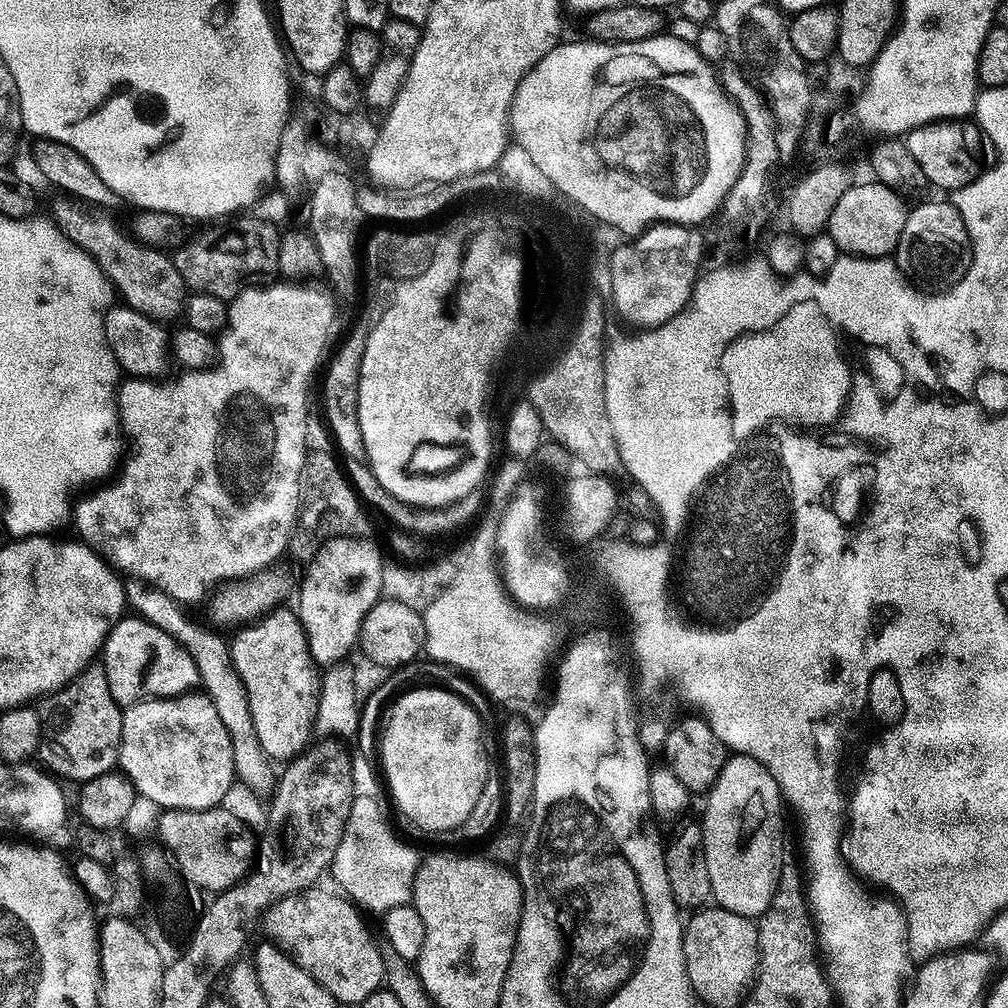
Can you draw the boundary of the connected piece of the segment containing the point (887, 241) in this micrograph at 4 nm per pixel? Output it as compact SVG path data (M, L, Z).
M853 183L852 187L846 190L846 194L842 194L842 198L838 198L838 202L834 202L834 210L830 210L826 236L829 236L840 247L841 253L850 256L882 256L888 258L895 253L898 242L902 238L902 226L906 226L906 218L910 208L909 205L904 205L905 197L901 193L886 187L882 183L871 183Z

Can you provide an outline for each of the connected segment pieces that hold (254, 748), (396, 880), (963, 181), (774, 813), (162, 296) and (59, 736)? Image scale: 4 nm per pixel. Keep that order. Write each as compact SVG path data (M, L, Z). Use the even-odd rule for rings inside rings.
M149 587L148 596L131 597L132 604L137 613L143 619L150 621L158 630L166 630L170 638L174 638L194 660L198 670L200 684L218 711L218 718L230 734L231 746L234 748L234 764L237 781L252 790L258 796L269 795L275 788L276 770L274 772L272 761L269 759L261 742L258 740L258 732L254 727L253 714L250 712L249 694L246 693L245 683L242 682L237 668L233 666L231 647L211 627L204 627L190 620L182 611L181 605L172 600L164 592L157 588Z
M356 794L346 828L346 838L339 842L330 867L331 874L336 875L340 883L339 891L353 904L376 914L382 914L394 906L410 904L414 878L422 856L406 841L396 837L379 802L372 796Z
M953 118L938 120L934 124L923 124L922 127L913 128L907 133L906 143L910 154L914 154L914 162L922 166L922 174L929 185L937 184L940 188L955 190L980 177L980 159L984 156L984 148L986 152L986 144L975 123Z
M732 754L727 757L716 780L707 790L706 798L708 805L704 808L702 827L706 869L712 887L711 899L734 914L759 918L774 898L776 883L780 880L780 865L785 859L784 816L780 813L782 797L778 782L774 782L770 770L766 770L762 762L749 756Z
M60 201L52 208L51 219L63 229L68 239L75 241L108 275L108 281L118 293L119 299L121 296L124 299L121 301L127 307L146 314L152 320L164 322L167 316L183 317L186 312L186 285L182 274L174 266L172 256L167 251L149 248L125 229L124 233L112 221L94 216L78 208L82 206L74 204Z
M103 667L85 668L72 683L51 693L41 704L44 705L39 705L38 711L46 752L48 748L50 755L57 756L55 771L65 781L98 778L98 774L117 767L124 714L121 705L114 702L114 694L110 694L110 682L106 682Z

